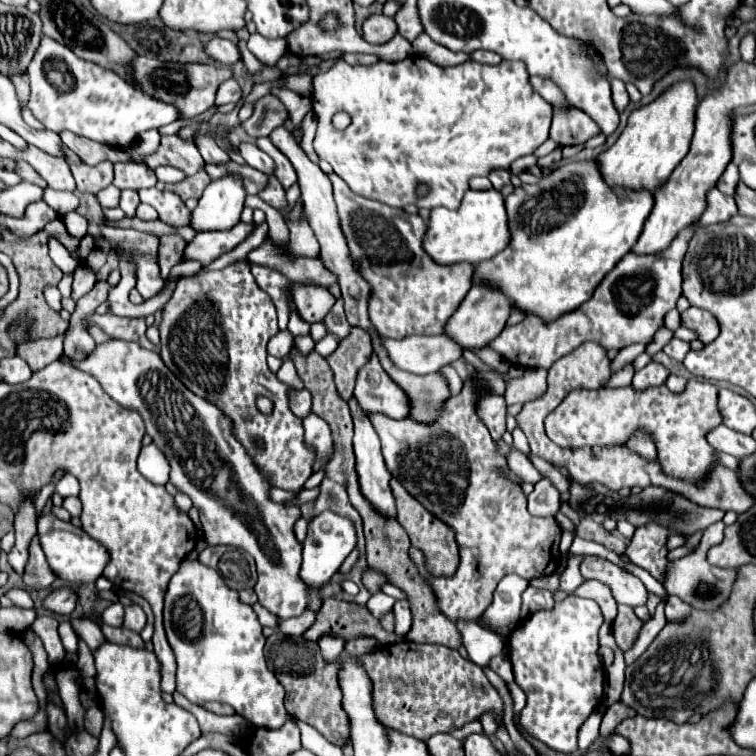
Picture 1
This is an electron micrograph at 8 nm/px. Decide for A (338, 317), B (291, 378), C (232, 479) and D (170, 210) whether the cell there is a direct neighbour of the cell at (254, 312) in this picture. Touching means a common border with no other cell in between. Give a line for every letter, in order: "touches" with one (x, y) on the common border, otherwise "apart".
A: apart
B: touches (283, 382)
C: touches (220, 412)
D: apart

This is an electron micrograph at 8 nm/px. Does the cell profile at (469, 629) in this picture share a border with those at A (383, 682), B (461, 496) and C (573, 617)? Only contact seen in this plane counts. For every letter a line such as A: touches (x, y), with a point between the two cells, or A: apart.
A: touches (476, 663)
B: touches (465, 620)
C: touches (508, 644)

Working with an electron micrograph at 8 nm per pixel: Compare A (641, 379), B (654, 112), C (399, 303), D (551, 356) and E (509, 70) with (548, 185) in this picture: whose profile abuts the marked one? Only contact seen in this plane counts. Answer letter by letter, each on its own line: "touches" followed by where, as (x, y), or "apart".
A: apart
B: touches (618, 185)
C: touches (473, 274)
D: touches (583, 302)
E: apart

